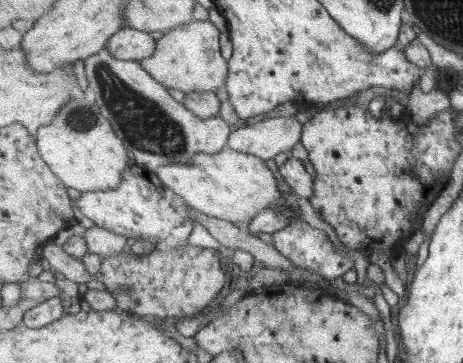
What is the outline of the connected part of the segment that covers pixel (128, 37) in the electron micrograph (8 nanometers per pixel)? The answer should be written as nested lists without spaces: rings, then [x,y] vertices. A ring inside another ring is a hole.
[[[123,27],[113,35],[107,48],[120,60],[141,62],[154,55],[158,50],[158,41],[145,30]]]

